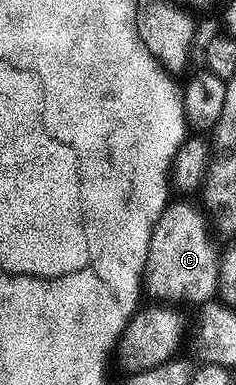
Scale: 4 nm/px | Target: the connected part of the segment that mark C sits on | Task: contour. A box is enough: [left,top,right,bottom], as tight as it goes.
[143,202,220,305]

